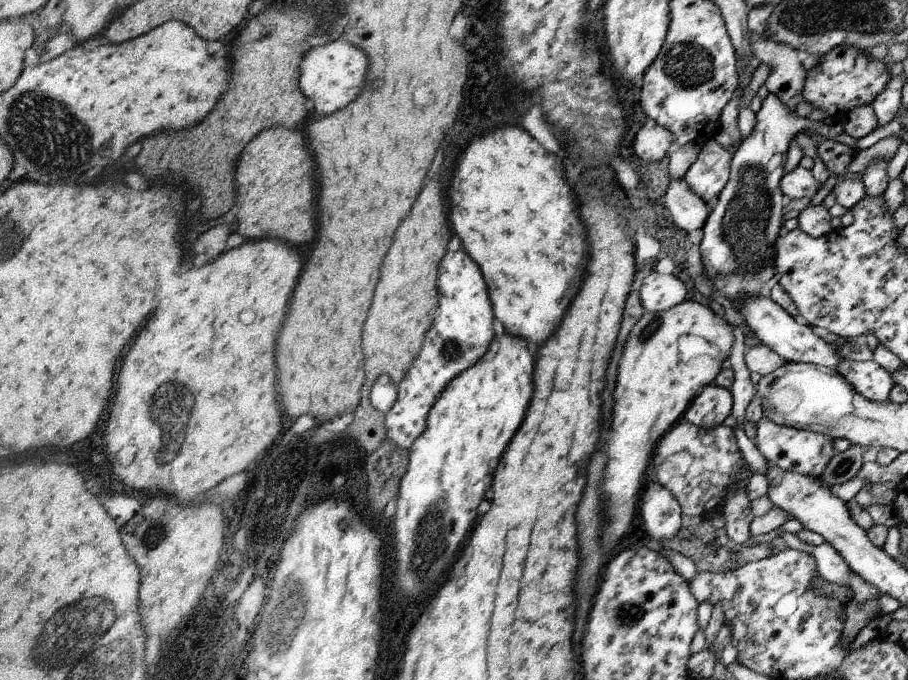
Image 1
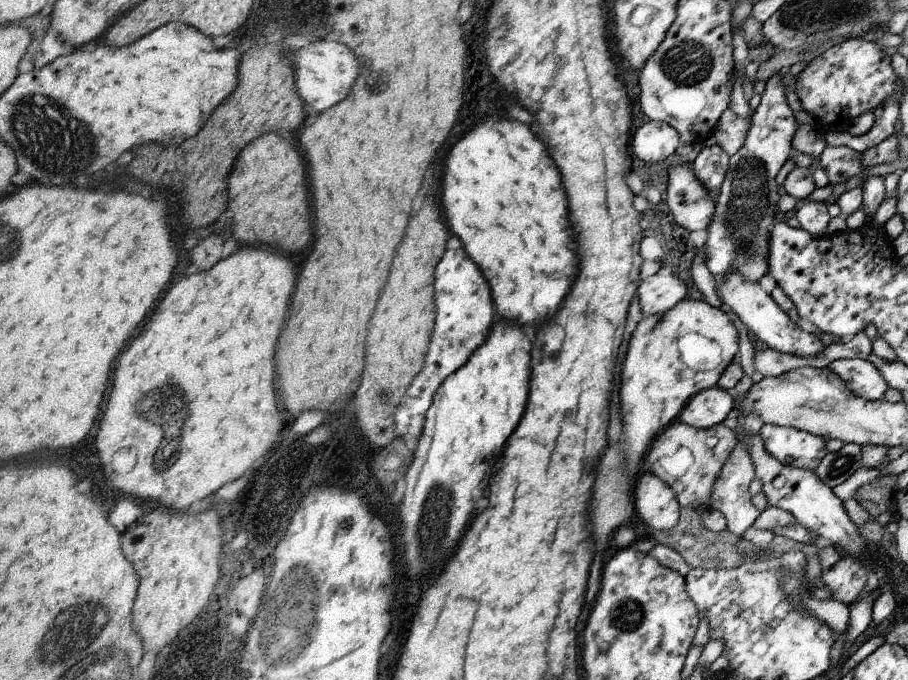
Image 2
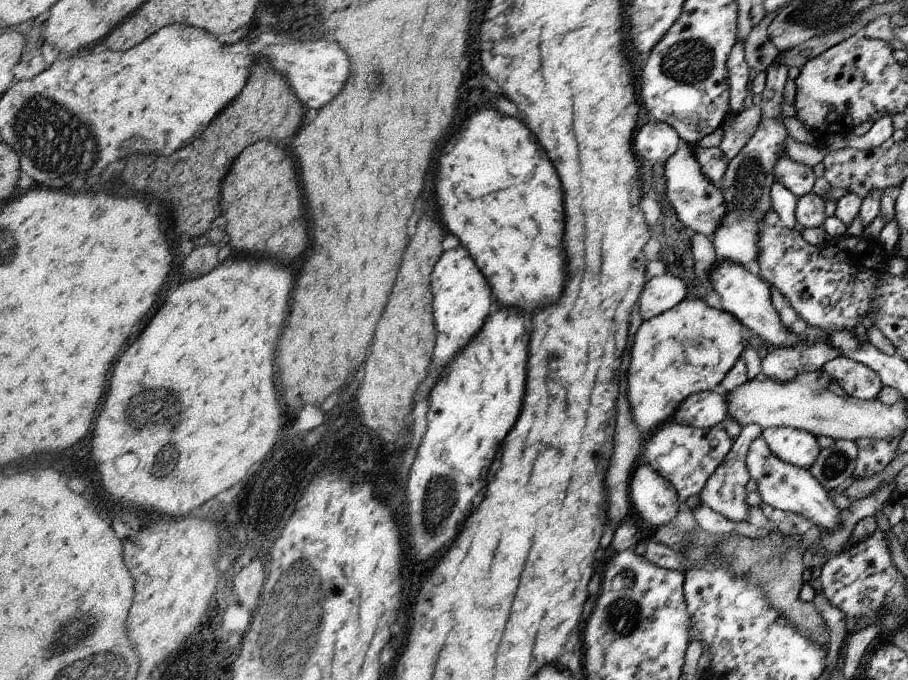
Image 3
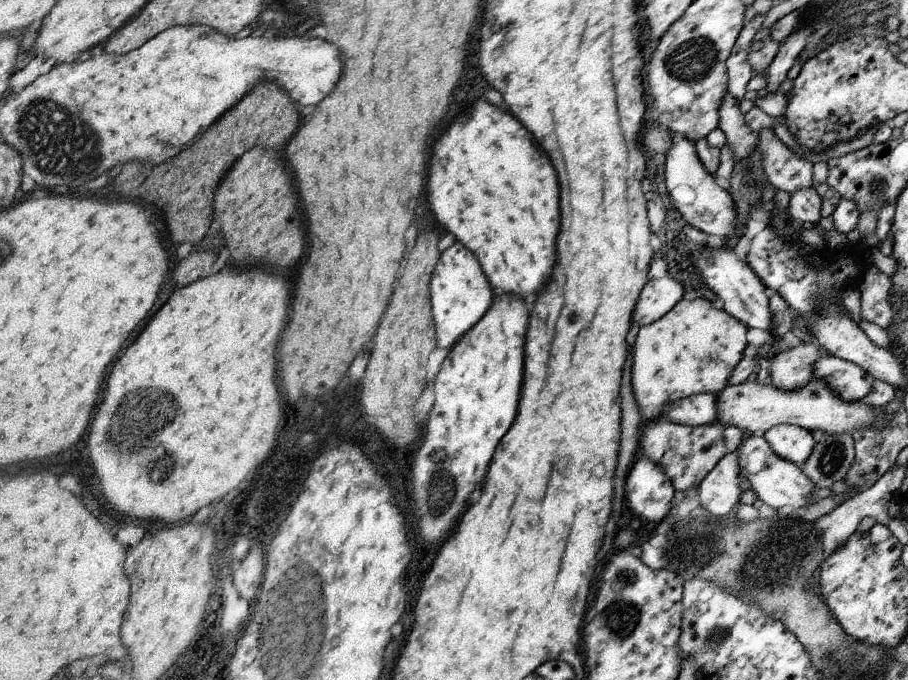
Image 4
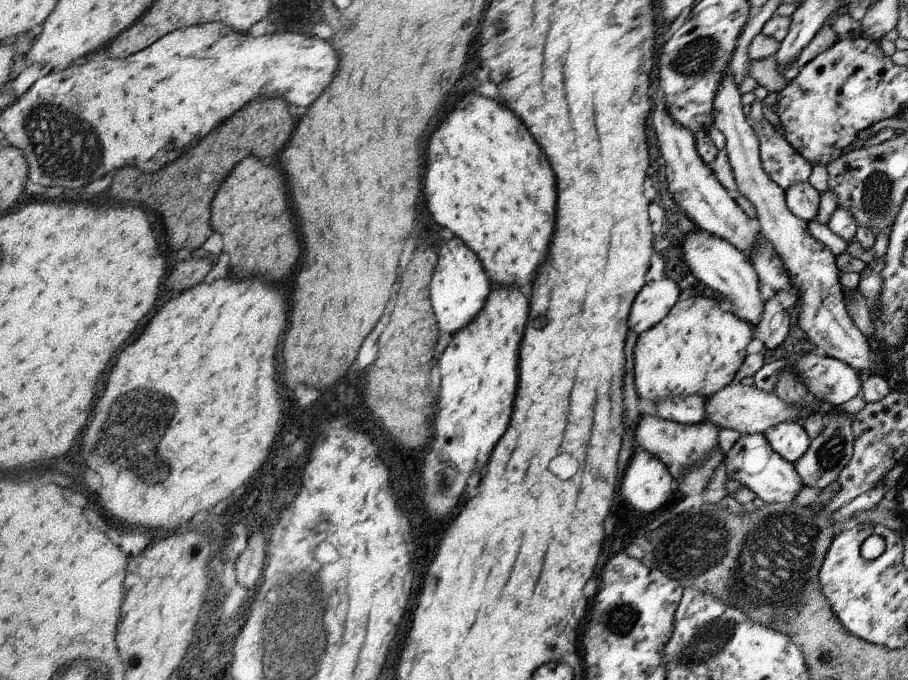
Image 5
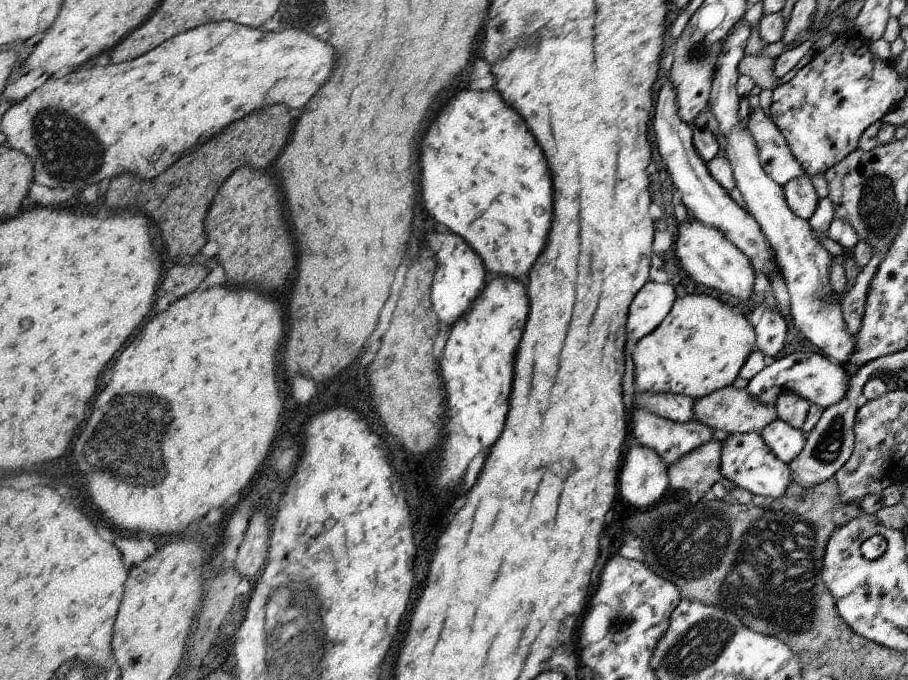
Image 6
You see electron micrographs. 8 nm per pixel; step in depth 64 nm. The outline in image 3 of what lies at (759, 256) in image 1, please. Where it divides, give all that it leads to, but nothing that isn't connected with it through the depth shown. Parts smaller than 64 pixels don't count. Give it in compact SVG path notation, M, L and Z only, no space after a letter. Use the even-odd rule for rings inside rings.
M779 52L779 56L771 62L771 66L765 70L767 80L765 80L765 88L761 92L761 124L757 128L757 132L747 140L747 144L739 150L739 154L729 162L725 176L723 176L723 198L727 204L727 214L723 218L721 228L713 234L713 248L715 248L715 262L735 262L741 264L745 268L751 268L755 272L755 264L757 264L757 226L761 224L761 218L771 210L771 200L769 200L769 190L773 184L773 176L771 176L771 168L775 164L775 160L785 152L783 148L783 138L787 136L787 130L781 124L781 112L779 112L779 104L783 102L783 88L787 82L787 66L781 62L783 52Z

